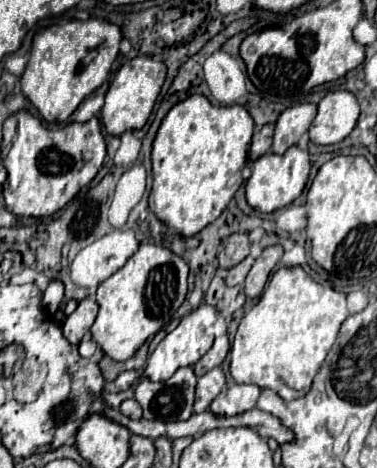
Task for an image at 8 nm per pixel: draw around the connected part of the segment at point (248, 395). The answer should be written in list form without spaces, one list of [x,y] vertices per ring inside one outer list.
[[[231,385],[229,389],[221,391],[217,399],[211,403],[209,411],[217,417],[233,417],[241,415],[255,407],[261,389],[257,385]]]

